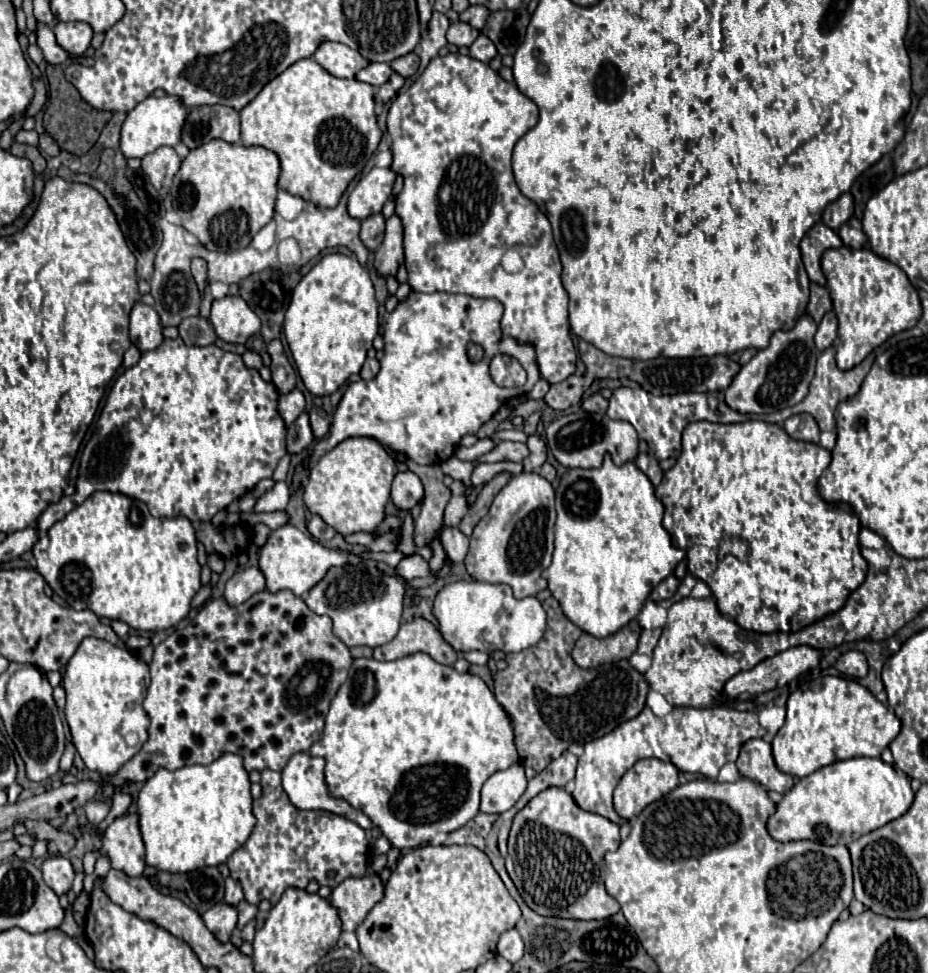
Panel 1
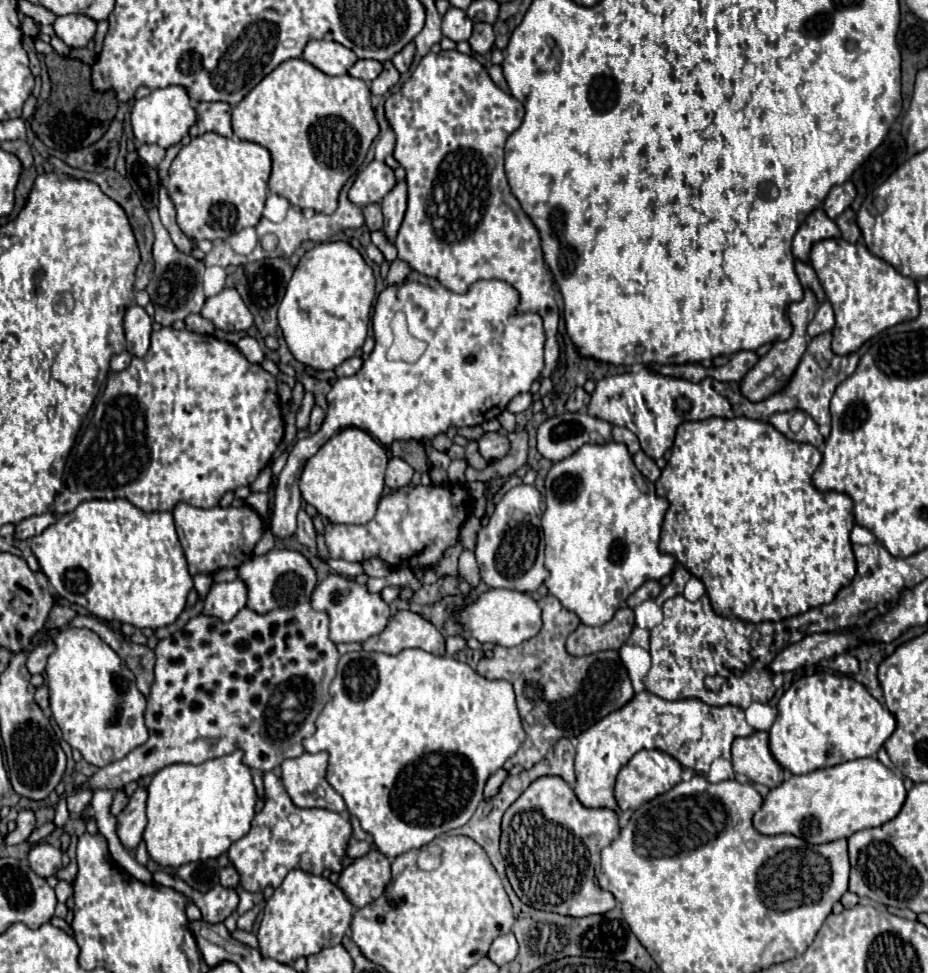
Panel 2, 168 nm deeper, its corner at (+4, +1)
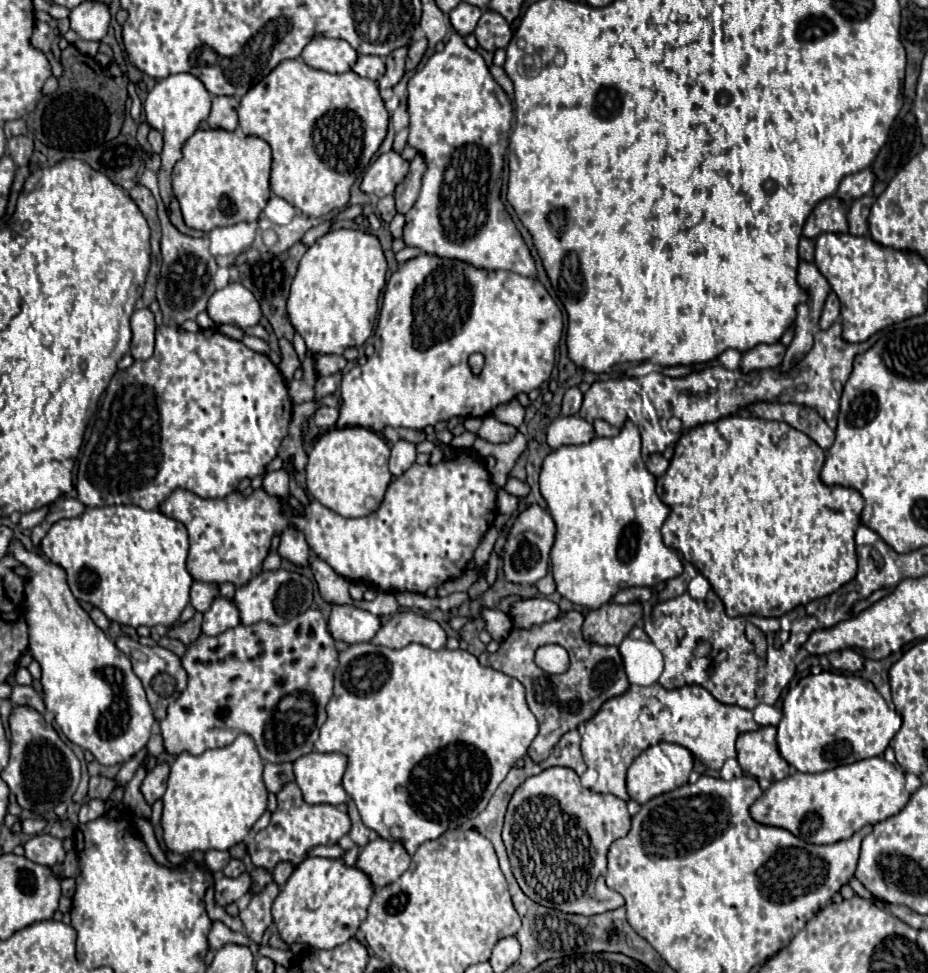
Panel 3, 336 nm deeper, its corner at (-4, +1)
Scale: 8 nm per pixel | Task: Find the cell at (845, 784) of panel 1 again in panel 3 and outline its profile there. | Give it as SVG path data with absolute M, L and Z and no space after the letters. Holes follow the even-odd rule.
M876 756L818 774L796 772L784 780L776 780L750 806L750 814L756 822L784 828L804 842L834 844L848 840L866 824L876 824L898 814L908 798L910 792L904 788L904 772L896 764Z

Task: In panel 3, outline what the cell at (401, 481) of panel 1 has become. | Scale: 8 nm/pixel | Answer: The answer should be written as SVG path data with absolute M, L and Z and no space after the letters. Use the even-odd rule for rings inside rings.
M398 440L392 444L390 472L392 476L402 476L416 462L416 444L408 440Z

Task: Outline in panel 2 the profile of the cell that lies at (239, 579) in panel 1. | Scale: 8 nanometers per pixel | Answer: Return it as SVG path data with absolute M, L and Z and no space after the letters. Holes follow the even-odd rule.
M236 578L234 582L218 582L210 588L204 600L204 612L228 622L232 620L232 616L236 616L240 608L246 606L246 600L248 588L240 578Z

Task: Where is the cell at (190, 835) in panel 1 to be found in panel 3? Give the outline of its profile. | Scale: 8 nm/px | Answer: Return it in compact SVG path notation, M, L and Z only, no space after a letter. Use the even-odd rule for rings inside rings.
M240 734L230 746L206 750L200 756L182 752L172 762L166 794L162 796L164 844L176 854L194 850L228 850L242 842L254 822L266 812L268 790L262 782L264 762L250 734Z

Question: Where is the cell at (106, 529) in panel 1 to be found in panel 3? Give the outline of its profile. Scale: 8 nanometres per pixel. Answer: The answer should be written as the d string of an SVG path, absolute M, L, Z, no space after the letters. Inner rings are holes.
M132 504L88 508L82 516L54 522L40 542L40 548L50 562L66 570L68 586L80 602L100 608L112 622L118 622L120 626L170 626L190 602L190 586L194 580L186 570L188 532L184 524L164 516L158 510L148 512Z

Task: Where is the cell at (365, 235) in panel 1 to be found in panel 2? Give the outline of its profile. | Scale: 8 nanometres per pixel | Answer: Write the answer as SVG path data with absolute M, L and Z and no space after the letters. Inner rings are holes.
M370 204L364 208L364 220L370 232L376 232L382 228L382 212L380 212L380 204Z

